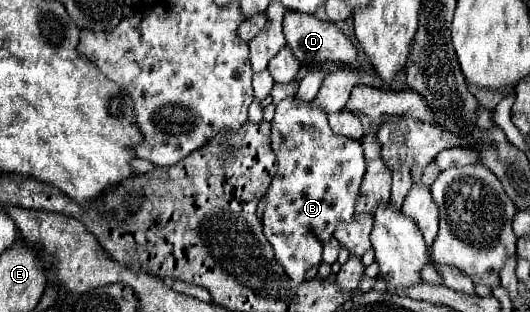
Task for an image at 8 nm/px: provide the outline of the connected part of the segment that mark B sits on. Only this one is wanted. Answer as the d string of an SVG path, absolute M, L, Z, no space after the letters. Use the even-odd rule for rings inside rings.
M287 97L275 105L275 117L271 121L271 149L277 157L279 169L265 193L265 211L261 219L263 231L285 273L295 283L303 283L307 269L321 263L321 242L331 239L337 221L349 221L353 217L355 197L359 195L359 185L365 173L363 149L359 141L339 137L327 123L327 113L323 113L321 107L315 107L311 101L297 101L295 97Z

